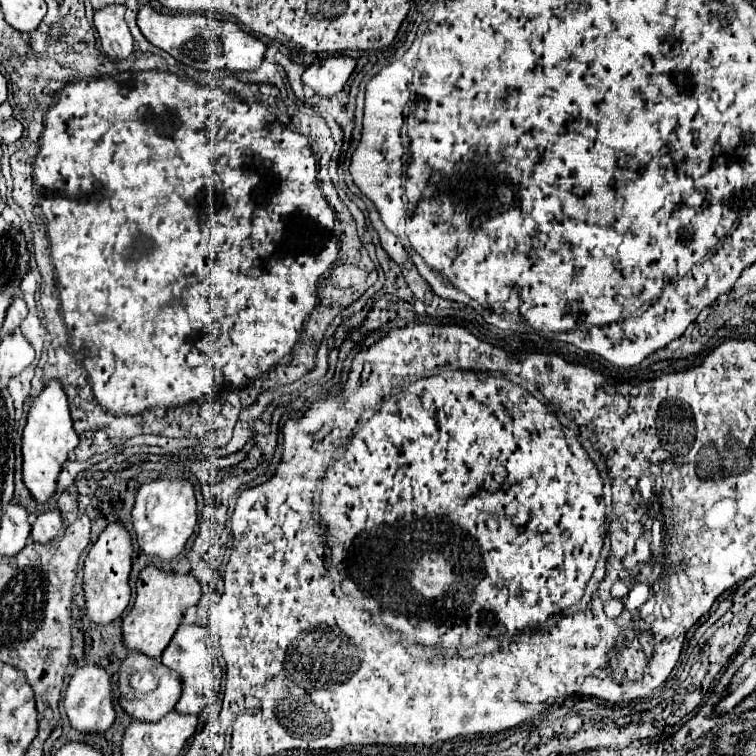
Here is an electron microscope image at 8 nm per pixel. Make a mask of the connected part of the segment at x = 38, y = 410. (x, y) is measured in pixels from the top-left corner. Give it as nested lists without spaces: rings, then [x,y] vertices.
[[[49,381],[49,385],[45,385],[41,395],[33,399],[31,403],[27,425],[23,429],[23,445],[21,445],[23,483],[37,503],[45,503],[55,493],[57,475],[77,445],[79,445],[79,439],[77,439],[77,433],[73,433],[65,393],[57,385],[57,381]]]

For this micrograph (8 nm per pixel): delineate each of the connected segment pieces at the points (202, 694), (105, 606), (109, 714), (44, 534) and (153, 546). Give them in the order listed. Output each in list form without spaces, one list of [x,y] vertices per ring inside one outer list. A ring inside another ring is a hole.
[[[181,625],[161,655],[161,663],[165,667],[177,671],[177,675],[181,677],[183,693],[175,705],[177,713],[199,715],[203,711],[203,707],[217,701],[217,693],[219,693],[219,685],[221,685],[221,667],[219,667],[217,651],[207,637],[209,637],[209,631],[205,627]]]
[[[121,523],[107,525],[107,529],[97,539],[97,543],[91,547],[91,551],[85,559],[85,567],[83,567],[83,593],[85,593],[85,615],[93,623],[107,625],[107,623],[115,621],[129,605],[131,555],[133,555],[131,537]]]
[[[83,665],[75,671],[73,679],[69,681],[69,687],[65,691],[63,707],[69,719],[69,725],[77,729],[79,733],[105,733],[111,723],[115,721],[115,709],[111,703],[111,685],[109,685],[109,675],[105,669],[97,665]]]
[[[47,511],[39,515],[31,527],[31,539],[37,543],[51,543],[55,537],[59,537],[63,531],[63,519],[59,511]]]
[[[157,479],[141,485],[135,497],[135,507],[131,511],[131,523],[141,553],[169,563],[173,557],[177,557],[183,551],[187,539],[195,531],[197,501],[195,501],[193,485],[179,479],[175,481]]]

